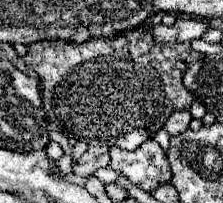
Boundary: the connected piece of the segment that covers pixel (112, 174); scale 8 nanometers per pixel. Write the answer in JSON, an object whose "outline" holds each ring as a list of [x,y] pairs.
{"outline":[[[109,167],[97,169],[94,175],[105,185],[115,182],[117,179],[123,177],[120,173],[113,171]]]}

